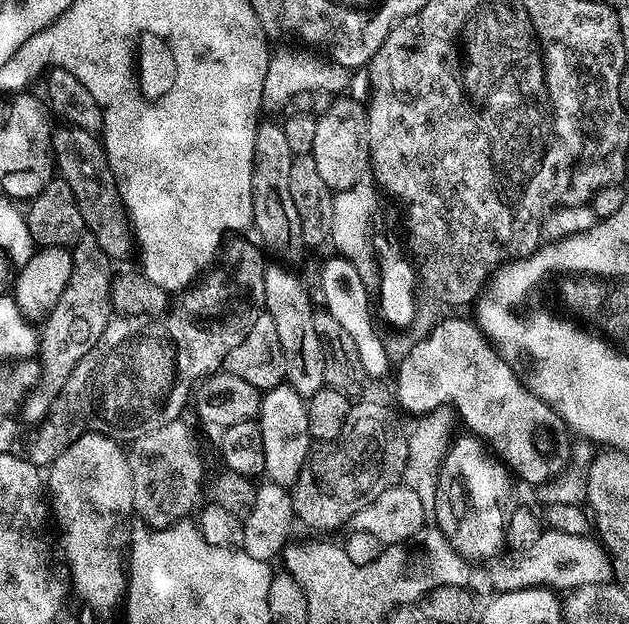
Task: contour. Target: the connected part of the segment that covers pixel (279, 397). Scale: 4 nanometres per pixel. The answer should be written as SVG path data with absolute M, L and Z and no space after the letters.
M285 383L265 392L259 411L260 445L262 449L263 447L268 449L268 455L264 457L264 469L268 471L267 478L287 489L298 480L299 474L309 462L314 447L314 440L308 427L306 404L299 392Z

